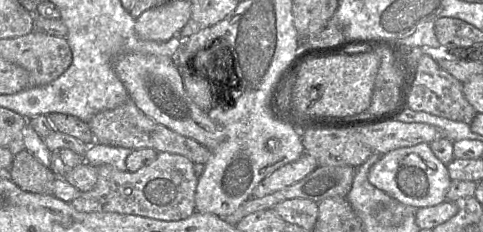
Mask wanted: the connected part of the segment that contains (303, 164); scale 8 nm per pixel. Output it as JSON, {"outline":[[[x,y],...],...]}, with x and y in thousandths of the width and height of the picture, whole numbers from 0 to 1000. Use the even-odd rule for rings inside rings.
{"outline":[[[631,655],[613,694],[582,716],[547,767],[526,815],[522,849],[540,853],[600,802],[627,772],[654,720],[654,685]]]}

